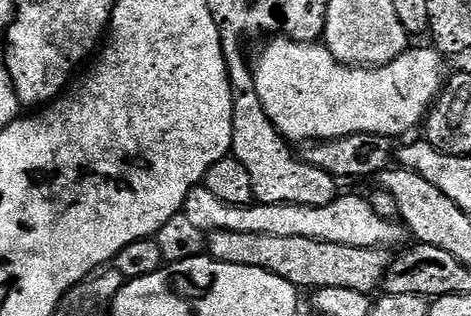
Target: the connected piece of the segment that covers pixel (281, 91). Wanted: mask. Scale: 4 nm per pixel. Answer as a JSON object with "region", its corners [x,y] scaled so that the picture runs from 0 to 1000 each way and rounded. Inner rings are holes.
{"region":[[[597,114],[567,133],[535,209],[539,275],[569,380],[624,456],[773,418],[826,427],[828,411],[870,411],[902,377],[943,269],[943,184],[921,152],[868,152],[845,187],[788,215],[724,199],[675,133],[622,133]]]}

